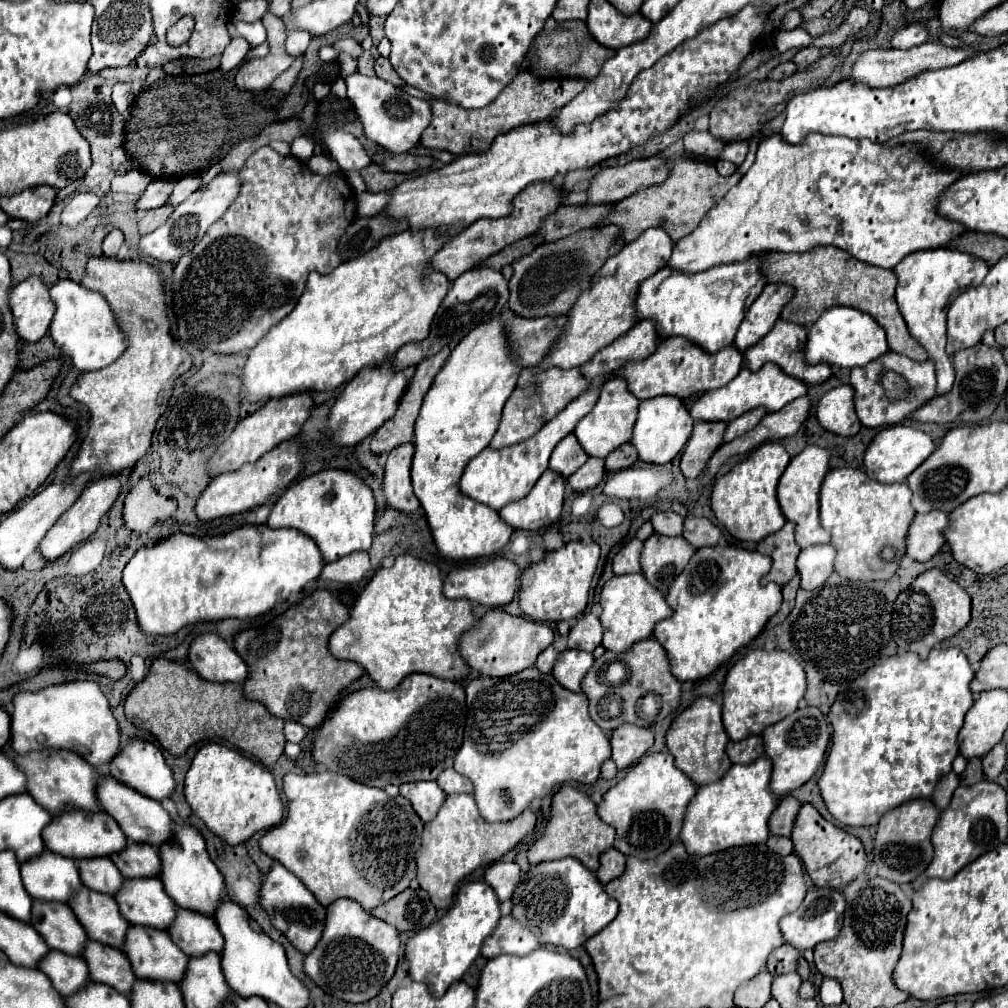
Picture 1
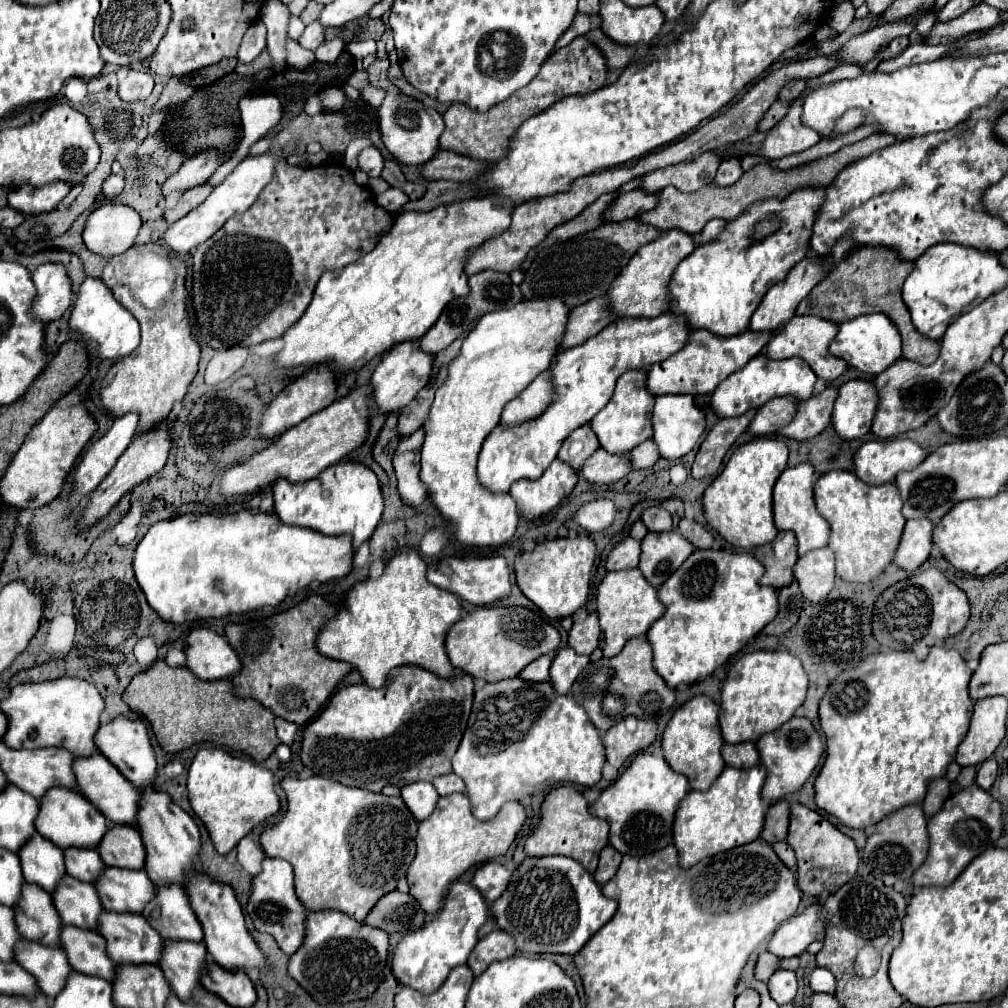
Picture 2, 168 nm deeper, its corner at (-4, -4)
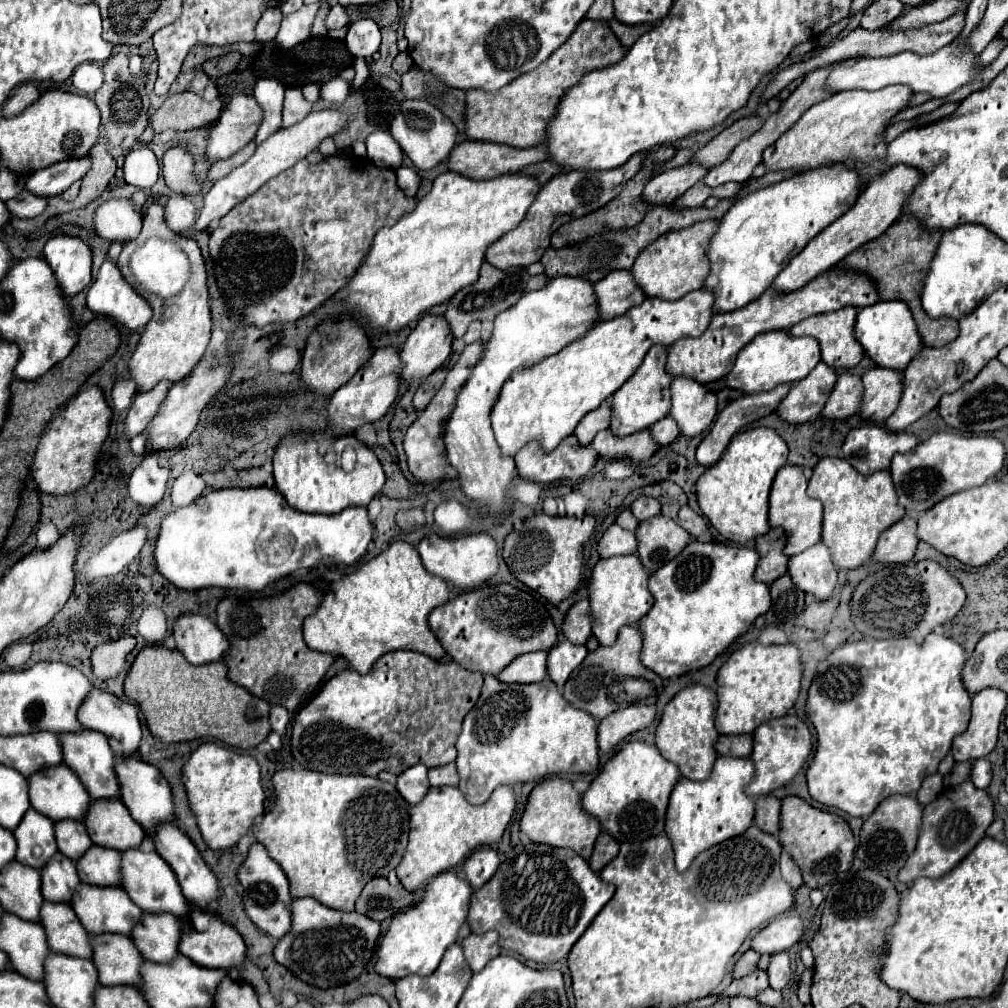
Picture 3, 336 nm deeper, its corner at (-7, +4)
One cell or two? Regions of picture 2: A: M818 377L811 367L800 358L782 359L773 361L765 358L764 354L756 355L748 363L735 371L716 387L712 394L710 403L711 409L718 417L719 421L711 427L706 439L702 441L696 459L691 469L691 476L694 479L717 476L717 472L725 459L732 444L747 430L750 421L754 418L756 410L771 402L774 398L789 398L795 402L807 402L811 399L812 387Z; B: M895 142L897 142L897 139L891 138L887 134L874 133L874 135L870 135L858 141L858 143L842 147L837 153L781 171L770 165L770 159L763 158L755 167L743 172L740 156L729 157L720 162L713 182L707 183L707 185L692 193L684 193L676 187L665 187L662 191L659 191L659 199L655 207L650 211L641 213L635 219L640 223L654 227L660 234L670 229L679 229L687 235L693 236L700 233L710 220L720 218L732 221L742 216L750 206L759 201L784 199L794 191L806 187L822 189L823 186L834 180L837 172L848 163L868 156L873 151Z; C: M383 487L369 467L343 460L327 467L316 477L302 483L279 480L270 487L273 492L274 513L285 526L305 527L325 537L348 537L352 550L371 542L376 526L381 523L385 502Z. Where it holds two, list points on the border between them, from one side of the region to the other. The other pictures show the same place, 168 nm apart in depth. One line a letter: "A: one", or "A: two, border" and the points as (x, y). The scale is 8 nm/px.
A: two, border (755, 410), (749, 409), (737, 417), (720, 418)
B: two, border (743, 172), (731, 184), (723, 186), (713, 182)
C: one

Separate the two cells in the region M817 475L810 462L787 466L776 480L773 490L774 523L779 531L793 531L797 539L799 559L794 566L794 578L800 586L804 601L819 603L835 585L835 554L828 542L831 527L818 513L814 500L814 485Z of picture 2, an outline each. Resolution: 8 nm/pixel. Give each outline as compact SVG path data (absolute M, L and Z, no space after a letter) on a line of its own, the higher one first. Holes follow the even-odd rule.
M810 462L787 466L776 480L773 490L774 523L779 531L794 532L798 556L804 556L809 551L828 546L830 539L830 524L818 513L814 500L816 477L815 467Z
M831 547L809 551L794 566L794 578L800 586L804 601L819 603L835 585L835 554Z

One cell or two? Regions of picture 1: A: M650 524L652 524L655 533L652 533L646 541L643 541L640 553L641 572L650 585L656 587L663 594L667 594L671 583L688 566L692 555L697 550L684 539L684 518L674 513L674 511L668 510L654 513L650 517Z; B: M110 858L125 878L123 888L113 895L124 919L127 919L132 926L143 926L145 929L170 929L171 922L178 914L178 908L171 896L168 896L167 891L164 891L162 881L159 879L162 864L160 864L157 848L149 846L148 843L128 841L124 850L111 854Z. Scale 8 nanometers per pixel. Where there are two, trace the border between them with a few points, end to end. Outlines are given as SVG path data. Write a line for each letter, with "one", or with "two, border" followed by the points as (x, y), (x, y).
A: two, border (655, 532), (668, 536), (682, 536)
B: two, border (158, 878), (135, 877), (125, 879)

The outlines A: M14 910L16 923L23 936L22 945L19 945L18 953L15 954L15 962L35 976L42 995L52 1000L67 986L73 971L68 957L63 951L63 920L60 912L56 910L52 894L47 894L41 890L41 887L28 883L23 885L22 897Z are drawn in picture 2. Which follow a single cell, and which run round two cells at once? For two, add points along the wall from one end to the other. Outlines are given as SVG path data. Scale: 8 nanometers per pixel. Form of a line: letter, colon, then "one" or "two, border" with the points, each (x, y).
A: two, border (23, 938), (53, 948), (62, 948)

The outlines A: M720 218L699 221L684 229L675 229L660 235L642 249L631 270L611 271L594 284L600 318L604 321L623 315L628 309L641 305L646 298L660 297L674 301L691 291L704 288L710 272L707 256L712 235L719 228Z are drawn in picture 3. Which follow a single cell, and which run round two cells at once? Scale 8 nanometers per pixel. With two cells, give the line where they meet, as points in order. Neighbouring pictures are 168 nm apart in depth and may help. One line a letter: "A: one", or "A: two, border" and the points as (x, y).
A: two, border (631, 270), (632, 277), (647, 297)

